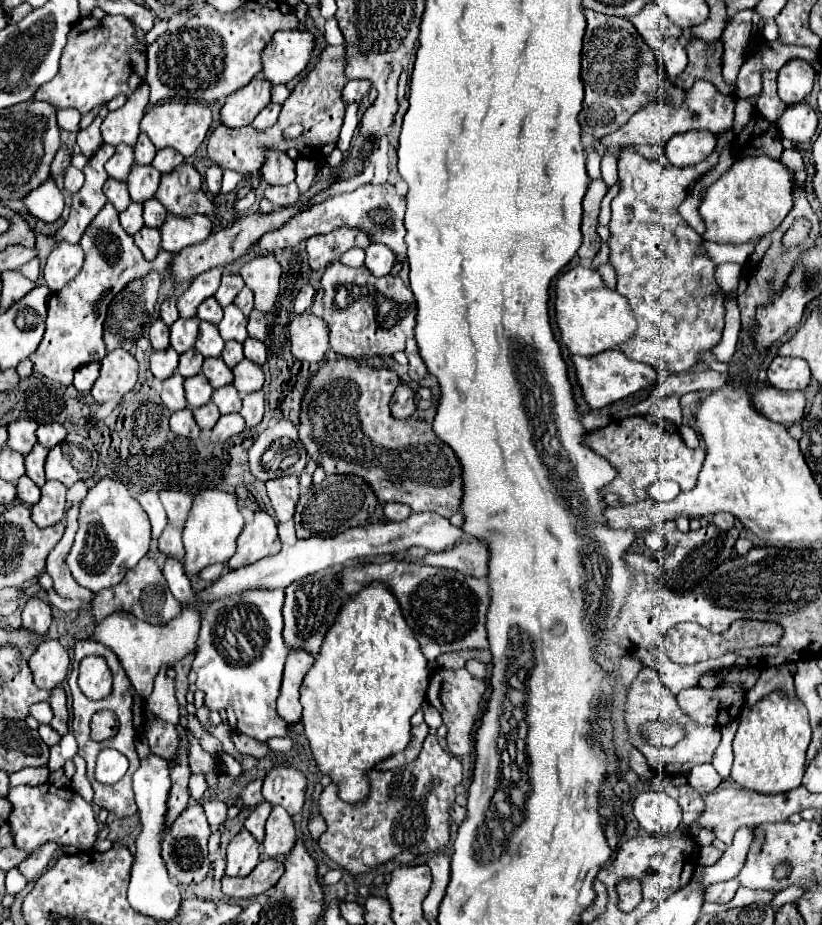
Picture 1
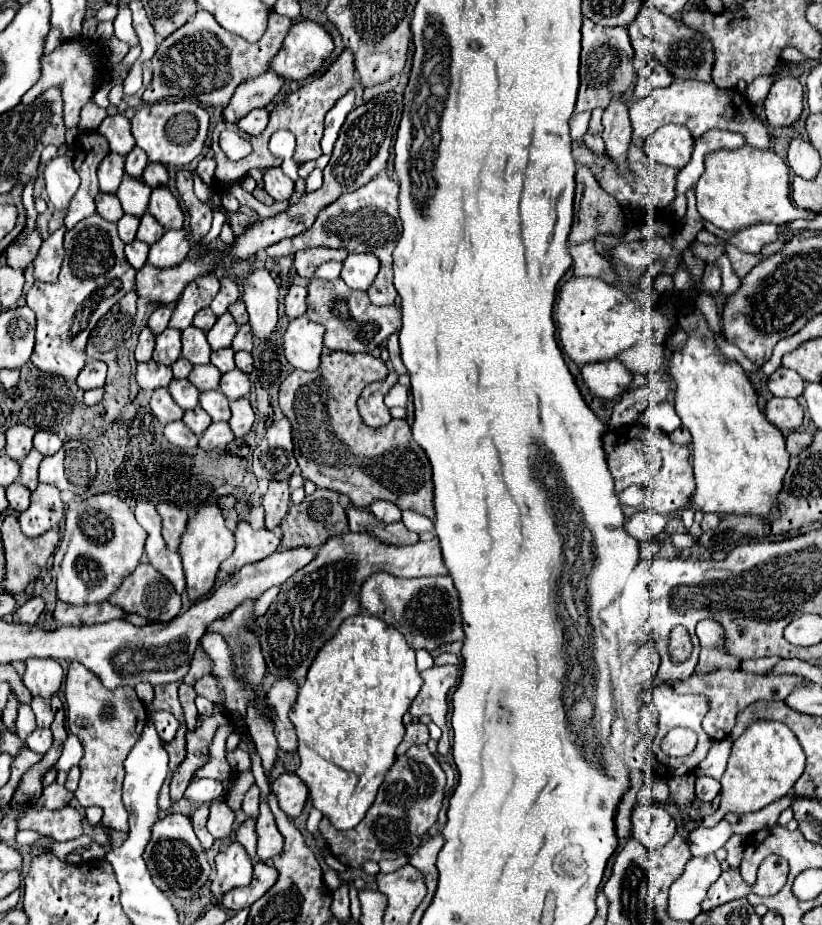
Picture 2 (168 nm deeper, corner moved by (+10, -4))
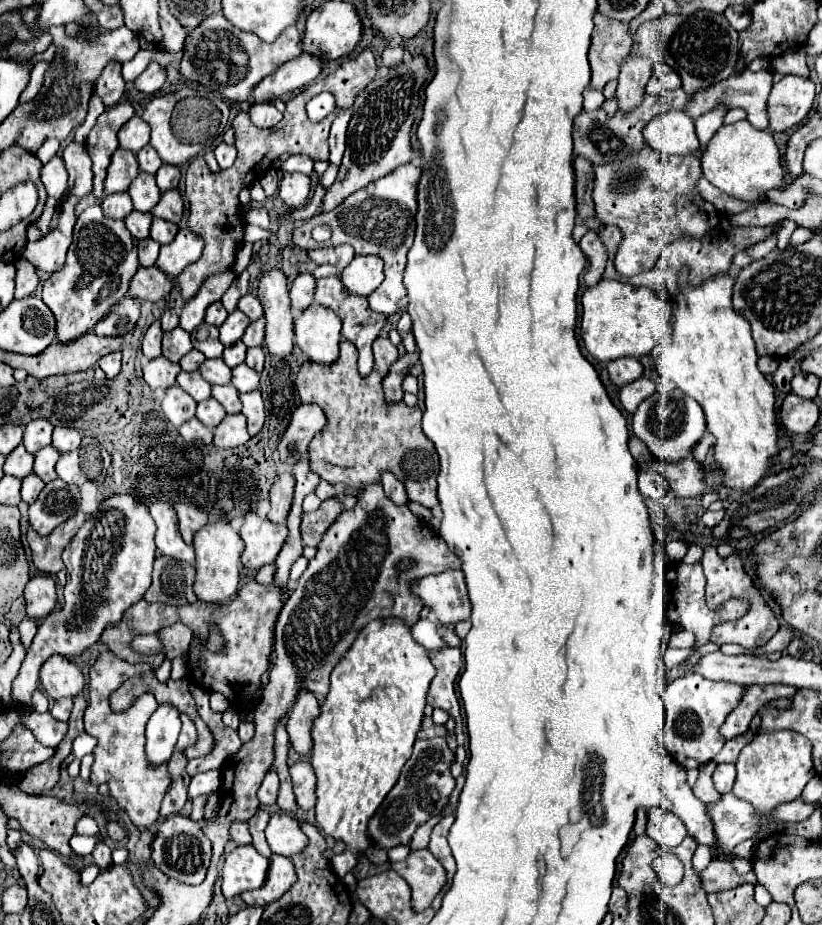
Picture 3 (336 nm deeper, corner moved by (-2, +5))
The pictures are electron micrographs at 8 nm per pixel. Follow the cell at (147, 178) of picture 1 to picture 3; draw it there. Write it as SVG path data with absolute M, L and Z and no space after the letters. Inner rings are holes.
M140 171L136 181L132 181L128 193L130 193L132 201L134 201L134 209L144 211L144 213L150 211L160 199L160 189L156 185L154 175L144 173L144 171Z

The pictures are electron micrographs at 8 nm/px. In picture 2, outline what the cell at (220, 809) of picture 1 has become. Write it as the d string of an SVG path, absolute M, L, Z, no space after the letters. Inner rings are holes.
M214 800L210 804L210 818L208 818L208 830L210 834L220 840L228 838L232 834L232 824L234 824L234 812L224 806L222 800Z

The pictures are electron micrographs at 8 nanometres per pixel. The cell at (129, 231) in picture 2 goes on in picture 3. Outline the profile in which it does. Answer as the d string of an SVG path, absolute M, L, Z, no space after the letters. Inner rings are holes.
M132 211L126 219L124 219L128 231L136 237L136 239L146 239L150 233L150 223L152 223L152 215L150 213L140 213L140 211Z

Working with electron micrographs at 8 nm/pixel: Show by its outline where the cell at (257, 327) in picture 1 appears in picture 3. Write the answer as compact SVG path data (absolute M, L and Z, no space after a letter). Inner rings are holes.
M258 319L258 321L252 321L242 337L242 343L246 347L260 347L264 345L264 319Z

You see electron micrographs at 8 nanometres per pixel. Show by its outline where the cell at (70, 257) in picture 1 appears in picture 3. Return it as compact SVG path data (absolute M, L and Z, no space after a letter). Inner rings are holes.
M68 197L60 203L60 219L58 219L58 227L54 231L50 231L50 235L32 241L26 245L24 249L24 257L40 271L60 271L64 261L66 261L66 253L68 253L68 245L72 243L72 229L76 223L76 215L74 215L74 205L78 203L78 197Z

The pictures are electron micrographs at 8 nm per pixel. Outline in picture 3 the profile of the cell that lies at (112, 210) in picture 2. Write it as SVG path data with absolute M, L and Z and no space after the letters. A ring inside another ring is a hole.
M112 193L102 199L102 211L110 219L124 219L132 211L132 199L124 193Z

